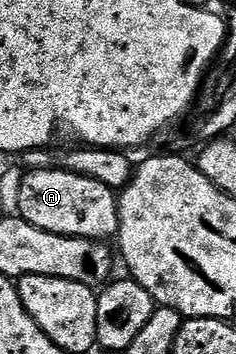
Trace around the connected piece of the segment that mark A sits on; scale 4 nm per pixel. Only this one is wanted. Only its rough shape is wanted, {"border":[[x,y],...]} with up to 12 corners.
{"border":[[64,168],[24,175],[19,216],[49,234],[119,235],[116,189]]}

